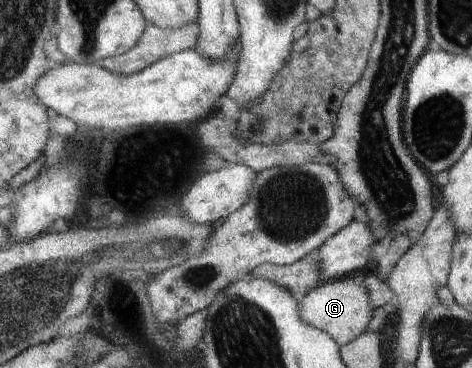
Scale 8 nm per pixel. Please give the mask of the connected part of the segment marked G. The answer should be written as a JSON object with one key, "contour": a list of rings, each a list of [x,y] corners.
{"contour":[[[340,279],[340,281],[327,281],[320,283],[315,289],[308,292],[299,301],[300,317],[314,325],[328,335],[334,337],[338,345],[346,345],[360,337],[368,329],[372,321],[372,305],[370,305],[370,295],[362,279]]]}

